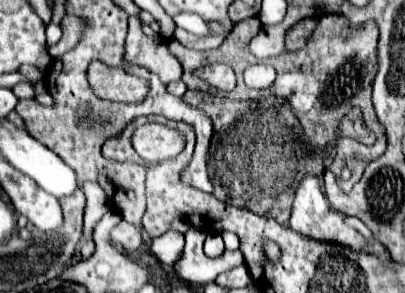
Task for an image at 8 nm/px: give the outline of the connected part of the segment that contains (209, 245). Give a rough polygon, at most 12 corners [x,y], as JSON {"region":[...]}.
{"region":[[209,234],[205,254],[221,254],[225,250],[219,234]]}

